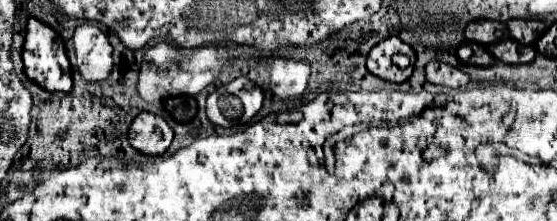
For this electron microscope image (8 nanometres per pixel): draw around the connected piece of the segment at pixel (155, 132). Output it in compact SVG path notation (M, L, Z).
M140 112L128 128L130 146L144 156L164 154L172 138L174 138L174 132L168 126L168 122L162 116L152 112Z

